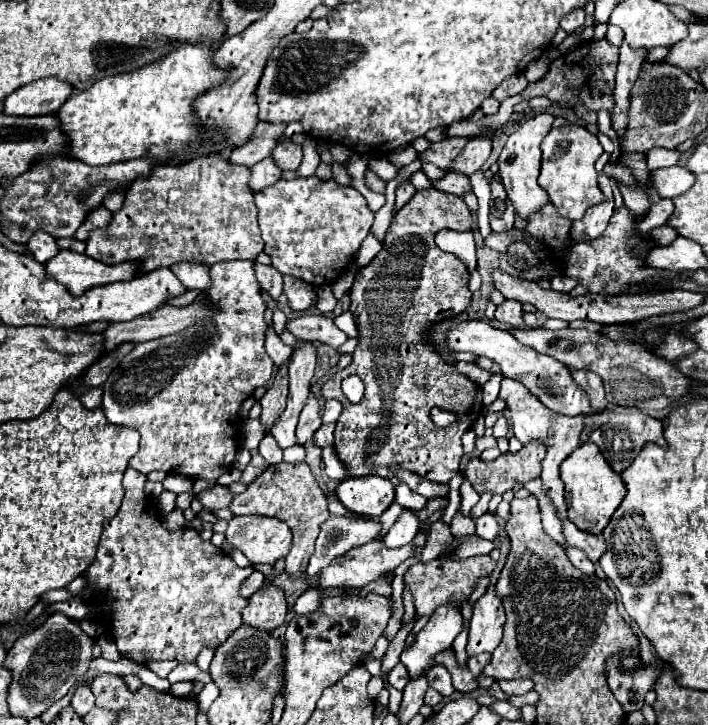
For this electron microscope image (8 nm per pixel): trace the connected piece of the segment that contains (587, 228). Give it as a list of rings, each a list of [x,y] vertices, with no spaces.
[[[603,153],[595,164],[596,171],[599,173],[599,187],[607,195],[607,201],[591,207],[581,221],[575,221],[571,225],[571,231],[569,231],[571,241],[593,241],[599,237],[599,233],[605,231],[605,227],[609,223],[609,217],[613,213],[613,191],[611,191],[609,177],[603,173],[603,167],[607,165],[609,157],[611,157],[609,153]]]

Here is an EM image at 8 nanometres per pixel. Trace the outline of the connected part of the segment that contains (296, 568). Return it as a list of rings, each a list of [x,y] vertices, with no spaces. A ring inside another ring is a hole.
[[[281,461],[277,465],[271,465],[251,485],[247,485],[247,489],[241,495],[237,495],[231,501],[229,509],[233,515],[267,515],[267,517],[277,517],[285,521],[291,527],[293,539],[295,539],[293,549],[285,559],[285,571],[291,579],[305,575],[307,561],[313,553],[315,537],[319,535],[319,527],[329,517],[327,497],[323,489],[317,485],[317,481],[313,479],[311,469],[305,461],[301,463]]]

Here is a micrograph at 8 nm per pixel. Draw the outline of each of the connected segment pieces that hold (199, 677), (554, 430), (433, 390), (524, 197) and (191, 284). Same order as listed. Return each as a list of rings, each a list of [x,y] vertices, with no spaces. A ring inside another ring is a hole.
[[[179,663],[167,677],[171,685],[181,681],[201,681],[204,684],[212,682],[209,673],[202,672],[195,663]]]
[[[503,377],[503,381],[501,381],[501,393],[499,393],[499,397],[503,401],[507,401],[507,417],[511,421],[515,437],[523,445],[527,445],[531,441],[541,441],[545,445],[547,455],[541,461],[543,491],[547,493],[547,497],[555,505],[555,511],[559,513],[559,521],[563,523],[567,519],[567,505],[565,505],[565,497],[563,497],[563,481],[559,477],[559,465],[579,447],[579,435],[581,435],[583,419],[585,417],[581,417],[581,415],[579,417],[567,417],[567,415],[555,413],[551,409],[545,409],[541,405],[541,401],[529,389],[525,389],[525,385],[521,385],[515,379],[507,379],[507,377]]]
[[[425,189],[417,191],[411,201],[403,209],[395,213],[395,219],[385,235],[383,247],[377,257],[357,273],[357,279],[349,291],[351,307],[357,327],[359,327],[359,343],[353,351],[353,363],[331,375],[323,387],[321,395],[325,399],[339,399],[343,403],[343,413],[335,425],[335,453],[339,461],[347,467],[349,477],[363,477],[373,475],[373,467],[399,467],[411,473],[417,473],[429,481],[449,483],[457,471],[463,457],[461,437],[463,433],[477,421],[483,411],[481,403],[481,387],[473,383],[469,377],[457,371],[455,365],[449,365],[429,343],[429,331],[435,323],[453,319],[469,309],[471,305],[471,291],[467,289],[469,271],[463,261],[453,255],[445,253],[435,245],[435,235],[441,229],[453,231],[469,231],[473,225],[471,211],[467,209],[461,197]],[[347,375],[359,375],[365,383],[365,395],[359,403],[351,403],[345,399],[341,391],[341,379]],[[439,407],[457,415],[457,423],[447,427],[437,427],[431,419],[431,409]]]
[[[535,115],[535,117],[527,119],[513,135],[509,135],[507,145],[503,147],[503,151],[497,159],[499,175],[501,175],[501,181],[503,181],[505,193],[511,199],[511,203],[515,207],[515,213],[521,219],[529,219],[531,215],[539,213],[539,209],[543,209],[543,205],[549,203],[547,193],[537,183],[537,177],[539,177],[539,167],[541,167],[539,145],[543,141],[543,137],[549,133],[551,125],[553,125],[553,115]]]
[[[187,261],[171,267],[175,277],[187,287],[187,289],[201,289],[205,291],[209,287],[209,267],[207,265],[191,265]]]

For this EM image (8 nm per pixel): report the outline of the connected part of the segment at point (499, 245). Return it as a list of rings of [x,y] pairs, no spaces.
[[[513,229],[511,233],[495,233],[495,231],[491,231],[489,237],[487,237],[487,241],[485,241],[485,245],[491,247],[491,249],[497,249],[501,253],[505,253],[507,247],[509,247],[509,243],[513,243],[513,241],[523,241],[523,235],[521,235],[519,229]]]

